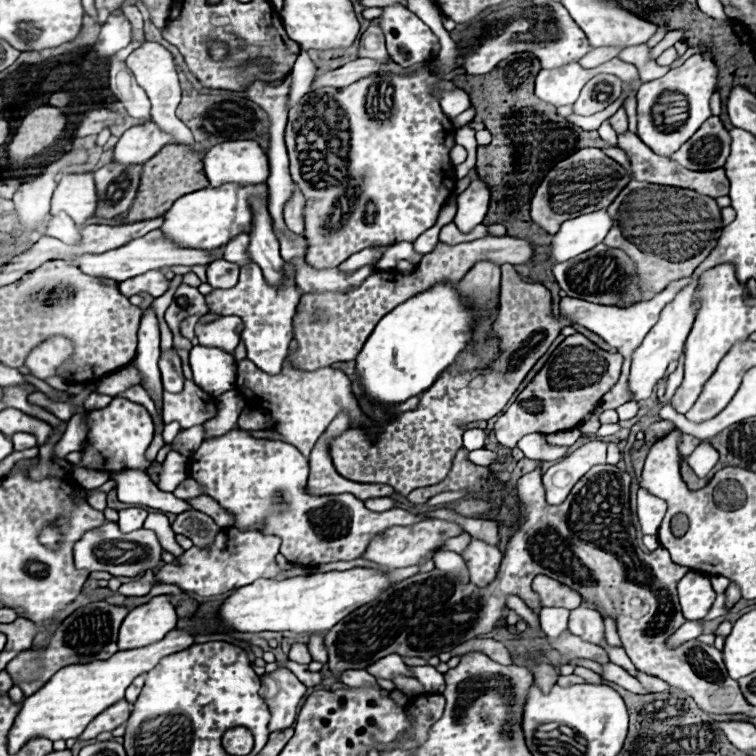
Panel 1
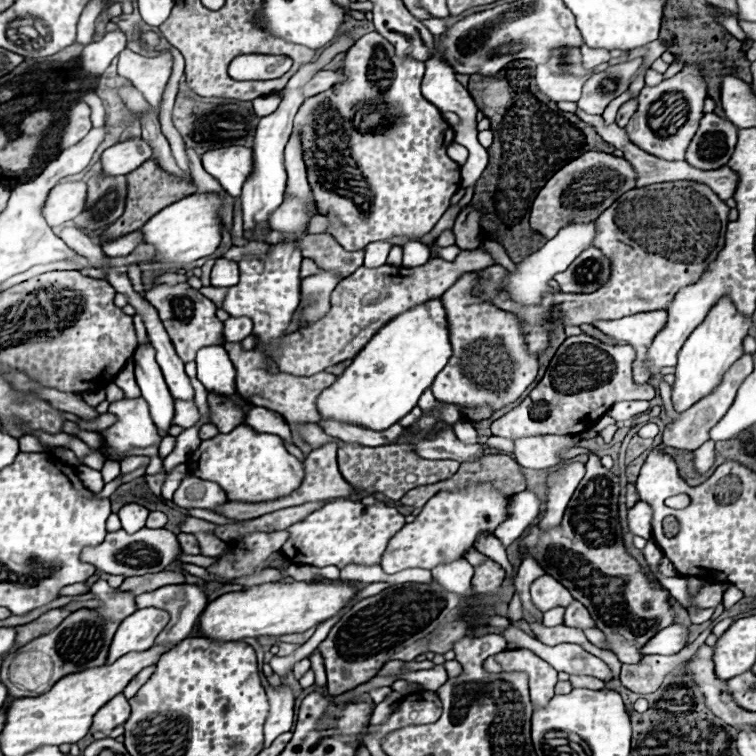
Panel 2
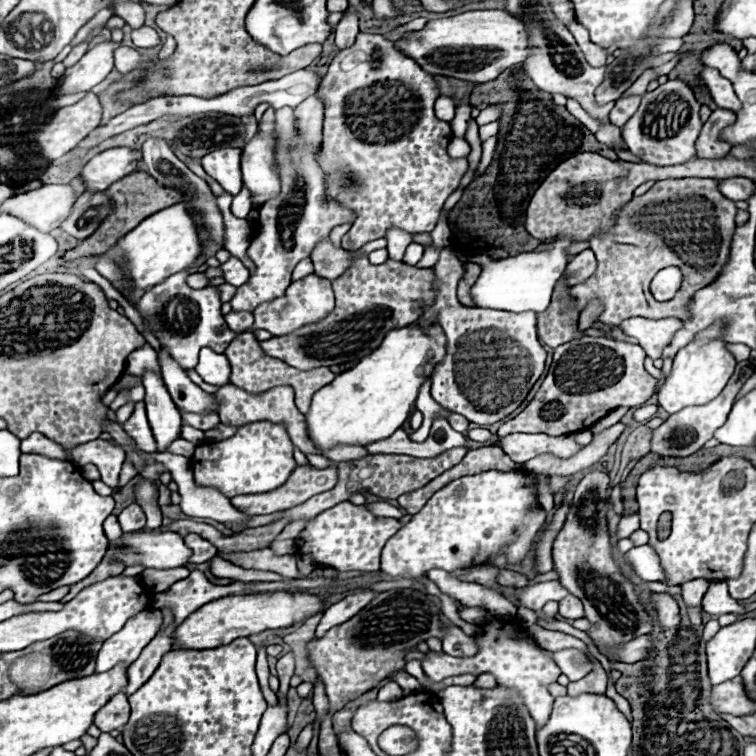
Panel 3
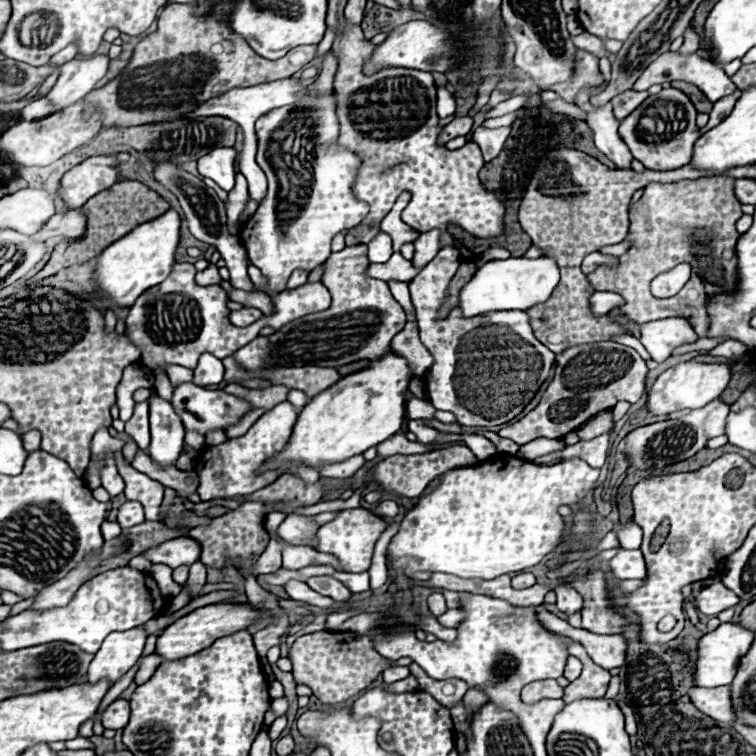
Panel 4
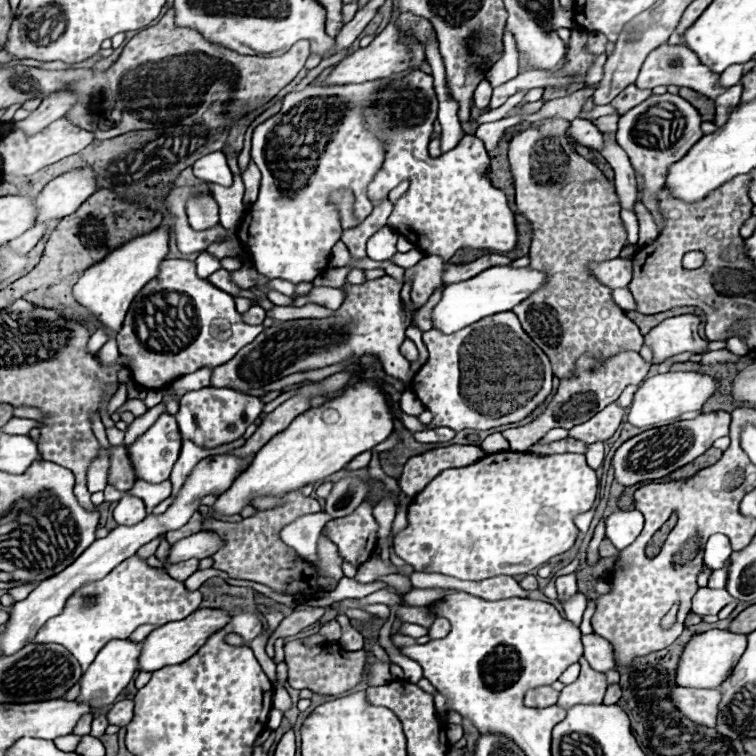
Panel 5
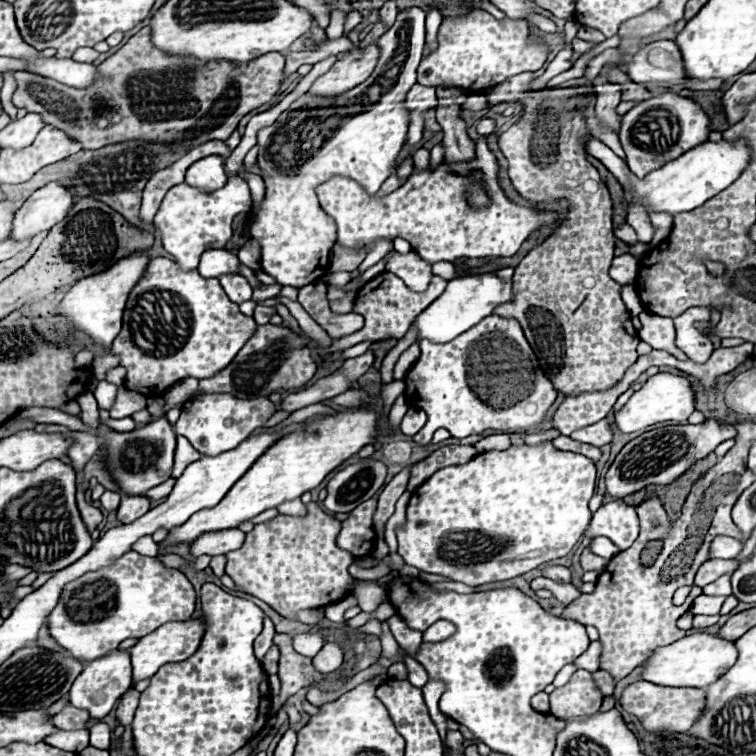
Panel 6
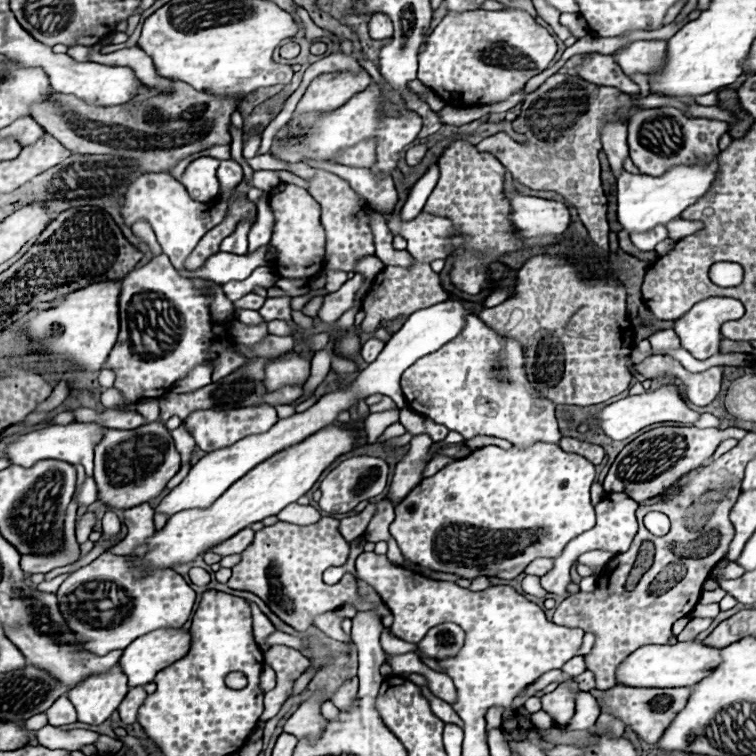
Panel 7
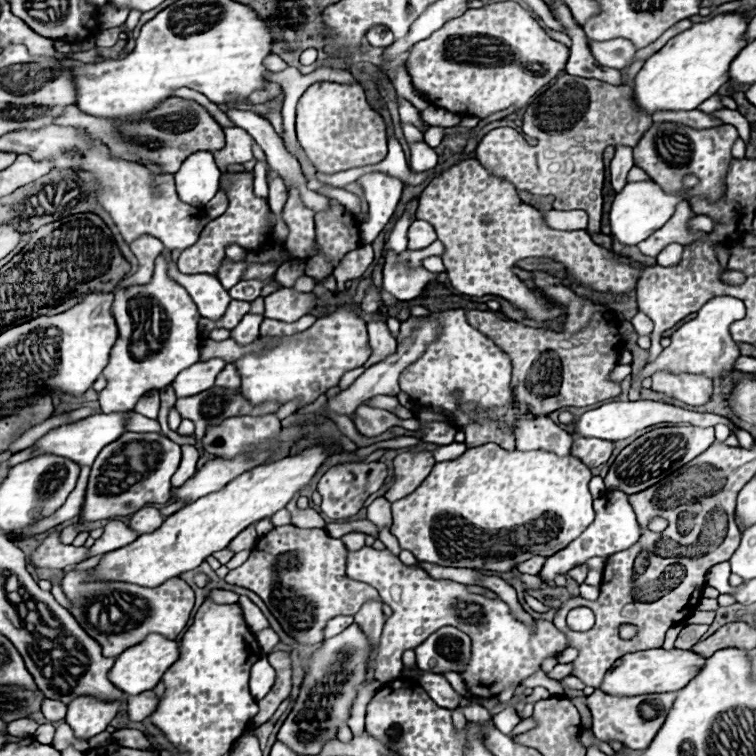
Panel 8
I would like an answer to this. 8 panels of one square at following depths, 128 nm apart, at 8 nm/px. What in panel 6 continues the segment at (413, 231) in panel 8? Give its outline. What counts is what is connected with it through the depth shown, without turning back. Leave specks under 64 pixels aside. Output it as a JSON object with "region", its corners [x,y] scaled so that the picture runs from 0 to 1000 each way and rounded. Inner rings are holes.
{"region":[[[630,185],[630,212],[627,214],[616,214],[616,217],[582,217],[574,228],[569,225],[558,225],[558,228],[548,228],[537,243],[526,251],[521,251],[513,259],[495,259],[495,257],[452,257],[452,267],[448,267],[448,250],[460,251],[464,245],[471,245],[466,237],[444,233],[434,241],[426,241],[423,246],[418,246],[418,259],[426,278],[444,294],[444,323],[460,328],[460,331],[479,331],[479,333],[489,333],[492,323],[500,317],[521,317],[521,315],[534,315],[545,323],[545,331],[566,349],[574,347],[598,347],[601,341],[616,339],[616,341],[643,341],[643,339],[680,339],[685,333],[685,328],[690,325],[690,320],[709,304],[717,302],[730,302],[738,296],[741,286],[733,278],[714,278],[709,272],[688,272],[683,267],[677,267],[667,251],[659,243],[659,214],[656,206],[646,198],[643,185]],[[624,225],[635,225],[635,233],[643,241],[643,249],[648,251],[651,259],[651,270],[643,278],[622,278],[622,272],[616,270],[616,246],[622,241],[622,228]]]}

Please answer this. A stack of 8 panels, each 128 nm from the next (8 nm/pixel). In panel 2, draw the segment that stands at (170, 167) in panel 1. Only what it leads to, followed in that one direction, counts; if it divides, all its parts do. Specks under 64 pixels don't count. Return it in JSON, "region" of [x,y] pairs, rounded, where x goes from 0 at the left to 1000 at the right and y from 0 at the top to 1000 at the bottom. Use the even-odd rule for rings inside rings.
{"region":[[[204,212],[190,214],[183,225],[172,228],[167,233],[167,241],[169,241],[169,259],[167,259],[164,283],[161,283],[161,288],[156,288],[156,294],[146,296],[132,310],[135,317],[153,317],[156,312],[167,312],[167,310],[188,302],[214,275],[220,275],[220,272],[225,272],[225,270],[230,270],[230,267],[235,267],[235,265],[241,265],[241,262],[246,262],[246,259],[251,259],[251,257],[259,254],[257,243],[251,241],[251,235],[230,235],[230,233],[214,228]]]}

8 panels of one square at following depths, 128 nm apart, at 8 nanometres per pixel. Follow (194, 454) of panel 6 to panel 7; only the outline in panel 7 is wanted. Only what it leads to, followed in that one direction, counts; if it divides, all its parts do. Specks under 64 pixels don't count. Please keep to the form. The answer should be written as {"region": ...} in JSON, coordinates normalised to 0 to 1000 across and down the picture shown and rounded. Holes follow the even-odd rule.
{"region":[[[241,561],[233,569],[228,569],[228,579],[233,585],[233,593],[235,593],[238,603],[241,603],[241,611],[251,611],[251,603],[254,603],[254,595],[257,595],[259,585],[257,585],[254,574],[246,569],[246,563]]]}

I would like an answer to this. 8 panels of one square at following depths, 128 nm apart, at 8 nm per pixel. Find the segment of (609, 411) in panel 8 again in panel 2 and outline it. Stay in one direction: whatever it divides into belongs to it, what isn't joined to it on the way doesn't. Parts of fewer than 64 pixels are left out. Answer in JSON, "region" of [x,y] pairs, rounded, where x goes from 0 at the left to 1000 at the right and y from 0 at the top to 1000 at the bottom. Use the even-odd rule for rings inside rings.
{"region":[[[955,394],[939,410],[934,423],[913,442],[897,468],[894,503],[889,508],[889,537],[894,545],[910,542],[918,532],[929,529],[931,524],[942,521],[944,513],[950,513],[960,489],[981,471],[981,450],[989,444],[992,431],[995,423],[976,415],[963,394]]]}

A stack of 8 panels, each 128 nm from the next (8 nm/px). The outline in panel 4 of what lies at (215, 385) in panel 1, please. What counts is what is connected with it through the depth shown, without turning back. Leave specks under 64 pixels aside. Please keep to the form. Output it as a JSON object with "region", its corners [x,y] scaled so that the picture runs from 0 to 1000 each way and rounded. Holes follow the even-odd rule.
{"region":[[[267,468],[262,476],[262,484],[257,487],[257,508],[259,511],[280,511],[291,508],[296,503],[296,484],[294,476],[288,476],[280,468]]]}

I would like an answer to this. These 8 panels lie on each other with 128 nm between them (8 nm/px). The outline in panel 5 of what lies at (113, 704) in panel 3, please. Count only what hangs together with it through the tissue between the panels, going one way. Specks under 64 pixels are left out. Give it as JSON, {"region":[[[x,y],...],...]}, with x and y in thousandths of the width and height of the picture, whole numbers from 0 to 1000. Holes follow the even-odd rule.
{"region":[[[161,926],[161,929],[153,929],[143,942],[143,955],[151,960],[167,960],[175,952],[175,944],[177,944],[177,929]]]}

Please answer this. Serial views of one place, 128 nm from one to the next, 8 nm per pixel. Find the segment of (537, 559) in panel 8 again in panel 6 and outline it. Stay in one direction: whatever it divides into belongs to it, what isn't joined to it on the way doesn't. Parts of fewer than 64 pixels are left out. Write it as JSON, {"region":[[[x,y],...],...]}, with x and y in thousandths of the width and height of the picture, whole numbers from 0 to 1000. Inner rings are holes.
{"region":[[[717,749],[717,762],[730,765],[735,770],[754,770],[754,754],[749,749]]]}

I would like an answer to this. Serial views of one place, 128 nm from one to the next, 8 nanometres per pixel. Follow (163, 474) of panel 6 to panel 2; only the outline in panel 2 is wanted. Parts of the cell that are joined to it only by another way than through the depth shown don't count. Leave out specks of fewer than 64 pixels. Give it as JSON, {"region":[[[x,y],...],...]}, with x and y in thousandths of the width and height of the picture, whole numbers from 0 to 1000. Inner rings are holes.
{"region":[[[198,455],[180,463],[177,484],[180,484],[180,503],[188,516],[188,526],[196,532],[201,556],[209,569],[222,574],[222,566],[228,563],[225,553],[230,553],[230,534],[222,511],[214,500],[212,484],[204,476],[204,460]]]}

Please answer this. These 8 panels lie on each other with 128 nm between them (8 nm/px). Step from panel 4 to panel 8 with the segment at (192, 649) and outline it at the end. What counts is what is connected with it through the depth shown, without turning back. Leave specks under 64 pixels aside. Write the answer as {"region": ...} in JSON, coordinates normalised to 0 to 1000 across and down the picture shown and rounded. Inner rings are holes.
{"region":[[[198,839],[190,849],[169,857],[167,862],[161,862],[161,865],[153,870],[151,881],[148,881],[146,889],[143,889],[143,899],[146,899],[153,910],[159,910],[161,915],[167,915],[169,921],[175,921],[175,918],[188,918],[188,915],[193,915],[193,913],[201,913],[201,910],[212,902],[214,892],[217,892],[217,889],[230,878],[230,873],[238,868],[235,857],[238,857],[238,852],[235,852],[233,847],[222,847],[222,844],[212,841],[212,839]]]}

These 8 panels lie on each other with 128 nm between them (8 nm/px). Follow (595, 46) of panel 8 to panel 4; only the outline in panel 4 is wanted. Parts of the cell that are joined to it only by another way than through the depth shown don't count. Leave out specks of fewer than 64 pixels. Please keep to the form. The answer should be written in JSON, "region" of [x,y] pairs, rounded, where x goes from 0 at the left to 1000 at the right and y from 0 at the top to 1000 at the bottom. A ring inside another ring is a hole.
{"region":[[[889,66],[873,71],[873,74],[849,95],[849,101],[847,101],[847,103],[841,106],[841,111],[839,111],[839,119],[857,119],[857,116],[865,114],[865,111],[878,111],[878,108],[892,108],[892,106],[905,106],[905,108],[913,108],[913,111],[923,114],[939,135],[947,135],[947,132],[952,132],[952,130],[958,130],[958,127],[963,127],[963,124],[968,124],[968,122],[974,119],[974,114],[968,111],[966,101],[960,101],[960,95],[958,95],[952,87],[947,87],[944,82],[931,79],[931,77],[923,77],[921,69],[905,74],[905,71],[889,69]]]}

